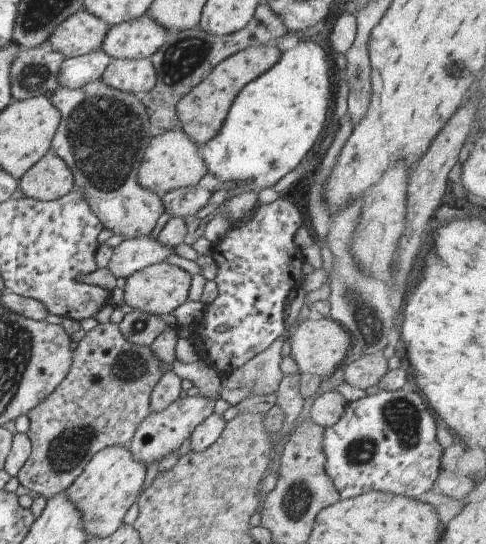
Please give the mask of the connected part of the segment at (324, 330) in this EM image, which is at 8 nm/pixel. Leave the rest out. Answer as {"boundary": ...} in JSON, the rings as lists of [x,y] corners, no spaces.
{"boundary":[[[329,316],[310,319],[292,331],[292,353],[290,356],[296,361],[302,374],[316,374],[321,379],[327,379],[339,370],[349,360],[350,344],[354,343],[352,337],[344,327]]]}

